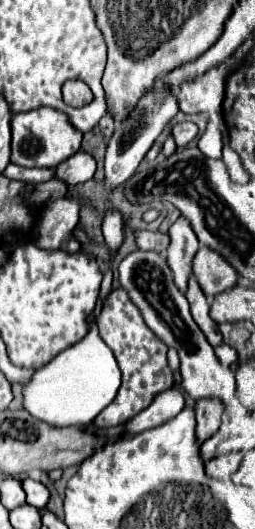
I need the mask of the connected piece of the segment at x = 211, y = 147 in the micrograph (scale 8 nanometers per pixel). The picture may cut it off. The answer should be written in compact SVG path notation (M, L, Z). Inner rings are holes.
M210 117L204 135L198 141L198 149L206 155L206 157L222 157L222 133L220 133L220 119L218 117Z

